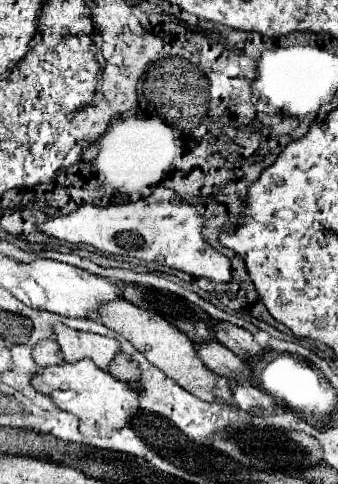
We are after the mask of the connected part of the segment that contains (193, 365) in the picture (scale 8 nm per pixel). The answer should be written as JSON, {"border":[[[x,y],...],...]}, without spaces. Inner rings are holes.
{"border":[[[112,299],[108,303],[102,303],[96,309],[94,319],[100,321],[102,325],[106,325],[108,329],[116,331],[118,335],[124,335],[124,339],[128,339],[140,353],[144,353],[146,359],[154,367],[158,367],[164,375],[168,375],[172,381],[176,381],[180,387],[184,387],[192,395],[196,395],[204,401],[218,401],[218,395],[232,395],[228,379],[222,377],[222,375],[212,373],[194,355],[196,351],[194,351],[194,345],[188,341],[188,337],[182,335],[182,331],[178,331],[174,325],[170,325],[158,313],[144,311],[144,309],[128,303],[126,299]]]}

